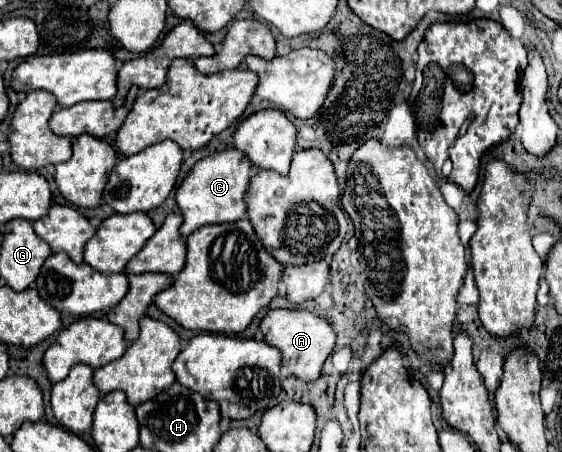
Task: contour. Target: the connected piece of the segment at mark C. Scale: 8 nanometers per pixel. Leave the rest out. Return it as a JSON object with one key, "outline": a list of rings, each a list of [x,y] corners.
{"outline":[[[223,149],[219,153],[207,155],[201,161],[195,163],[195,167],[189,171],[189,175],[183,179],[181,187],[177,189],[177,205],[183,213],[183,225],[181,235],[187,237],[195,229],[203,225],[215,225],[215,223],[231,223],[237,219],[243,219],[247,215],[245,205],[245,193],[249,187],[253,175],[251,161],[241,151]]]}

